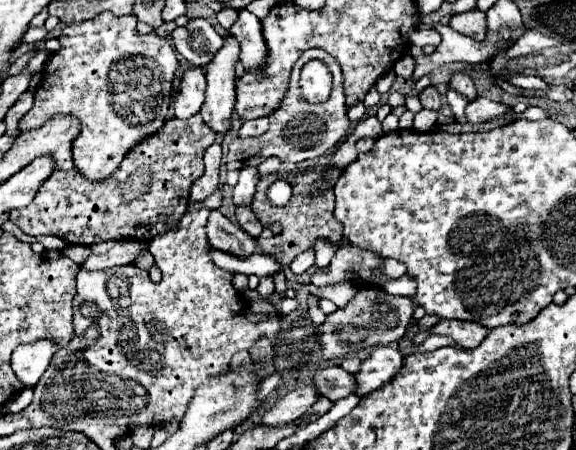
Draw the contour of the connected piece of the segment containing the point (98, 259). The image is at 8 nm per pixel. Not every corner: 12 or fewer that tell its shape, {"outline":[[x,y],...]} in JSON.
{"outline":[[119,240],[107,254],[91,254],[83,270],[133,264],[145,244]]}

